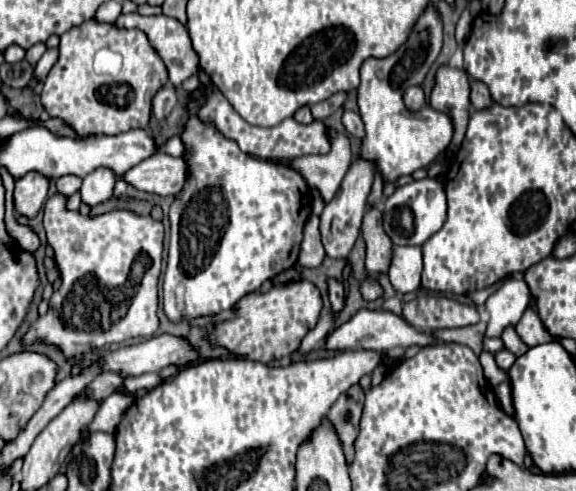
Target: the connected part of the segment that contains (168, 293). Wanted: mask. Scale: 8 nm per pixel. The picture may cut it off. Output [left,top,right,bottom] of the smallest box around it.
[162,92,312,324]

